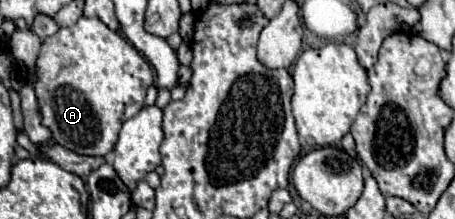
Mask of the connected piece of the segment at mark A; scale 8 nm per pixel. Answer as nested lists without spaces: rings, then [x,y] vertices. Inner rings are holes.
[[[80,16],[70,28],[62,28],[52,38],[42,40],[42,50],[36,62],[38,80],[34,82],[36,98],[42,108],[42,124],[52,130],[54,142],[86,156],[106,156],[114,150],[122,122],[144,108],[144,96],[154,82],[150,64],[126,42],[118,32],[112,32],[100,18]]]

